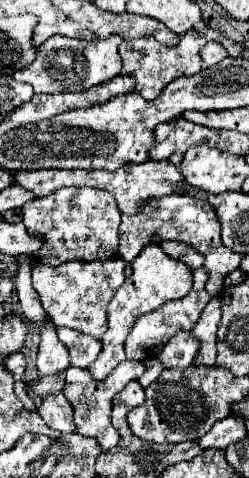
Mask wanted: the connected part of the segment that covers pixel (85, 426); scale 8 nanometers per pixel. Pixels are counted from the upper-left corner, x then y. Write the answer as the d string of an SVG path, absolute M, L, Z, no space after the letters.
M125 361L121 363L105 381L95 381L91 377L91 373L87 369L77 369L77 367L69 367L65 373L65 387L63 393L69 399L69 403L73 405L73 417L75 417L75 427L79 435L85 437L93 437L99 441L99 447L103 451L109 451L111 447L117 447L119 443L119 433L115 431L115 427L111 425L111 399L115 393L119 393L129 381L137 379L139 375L143 375L145 365L141 361Z

